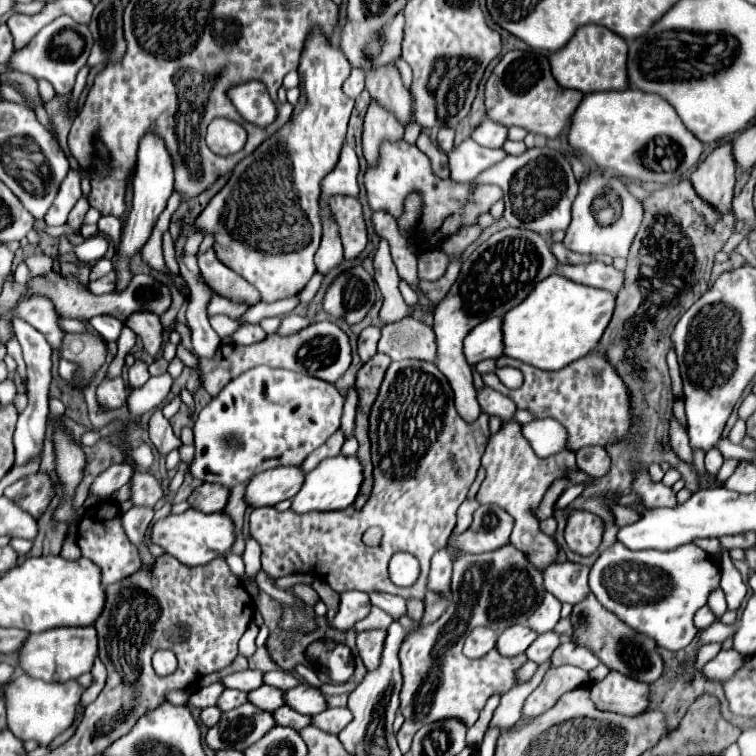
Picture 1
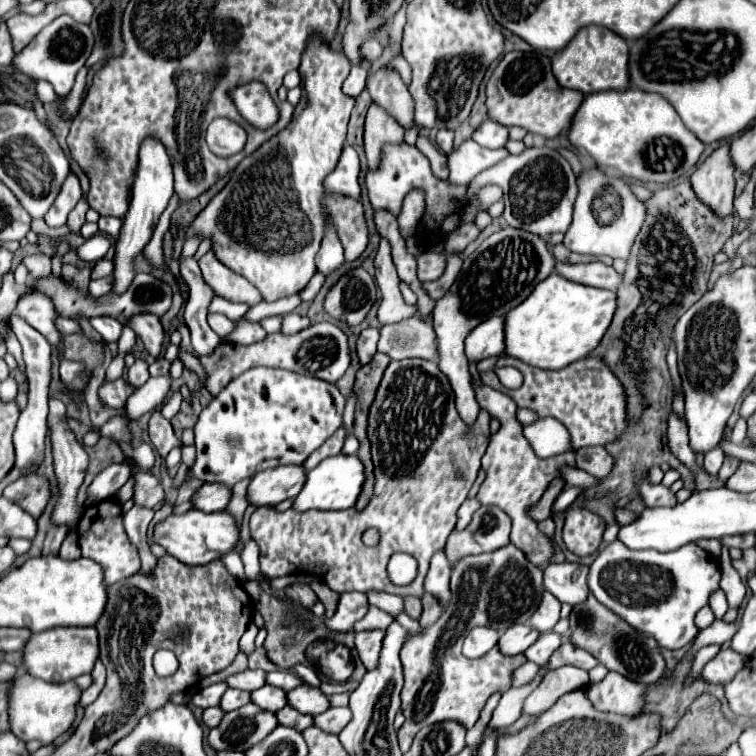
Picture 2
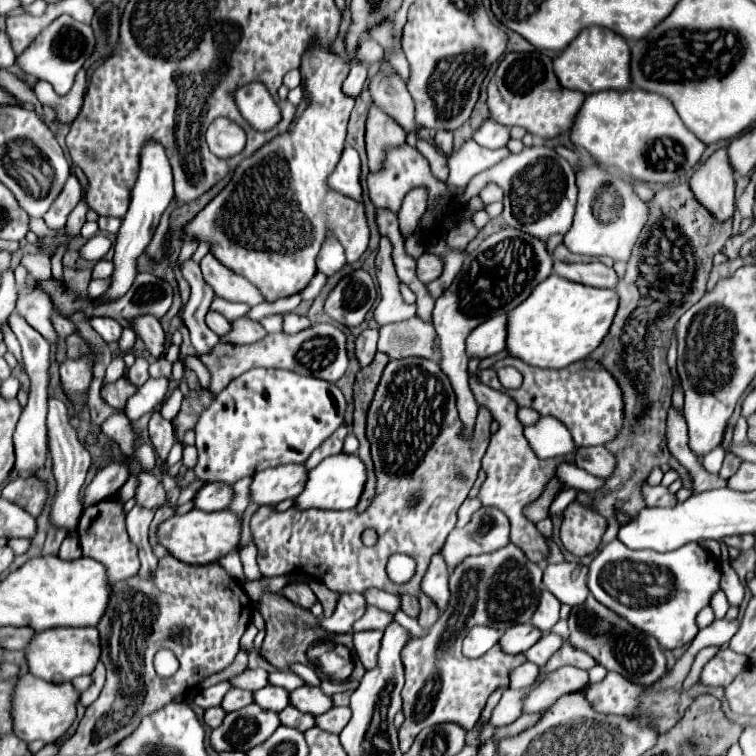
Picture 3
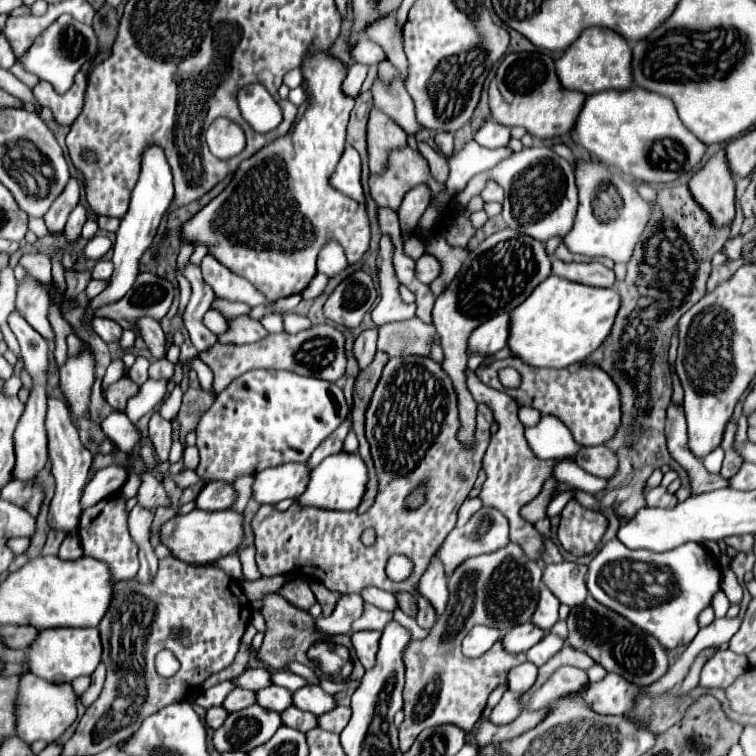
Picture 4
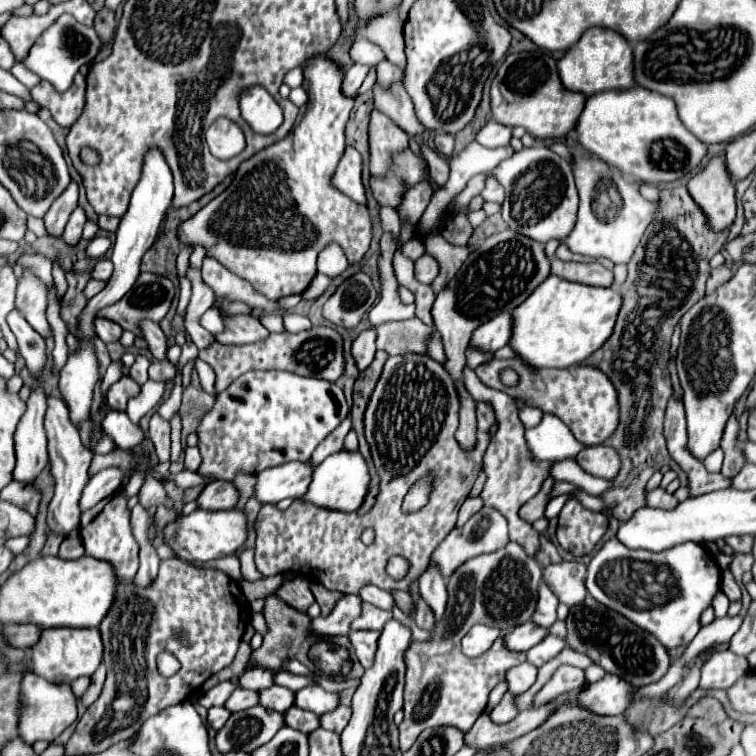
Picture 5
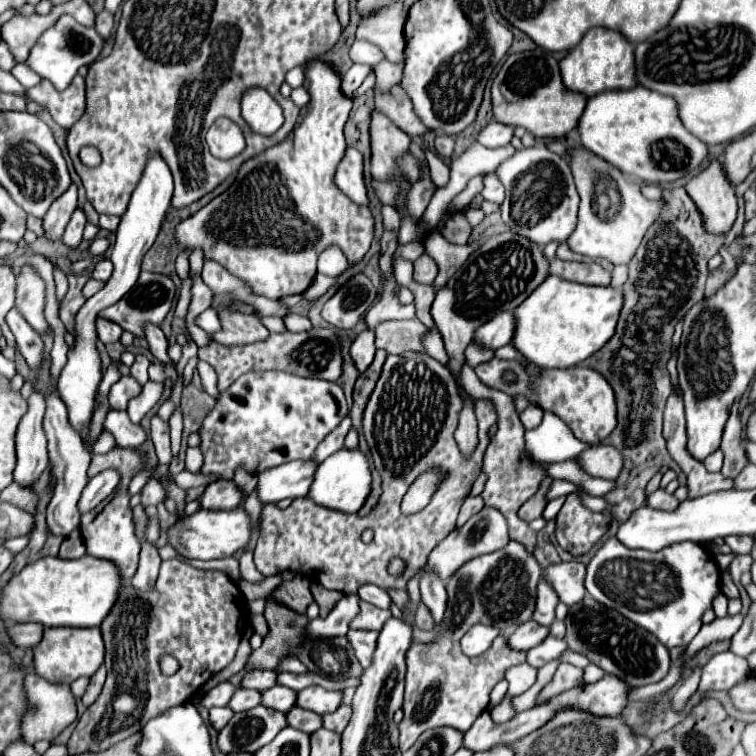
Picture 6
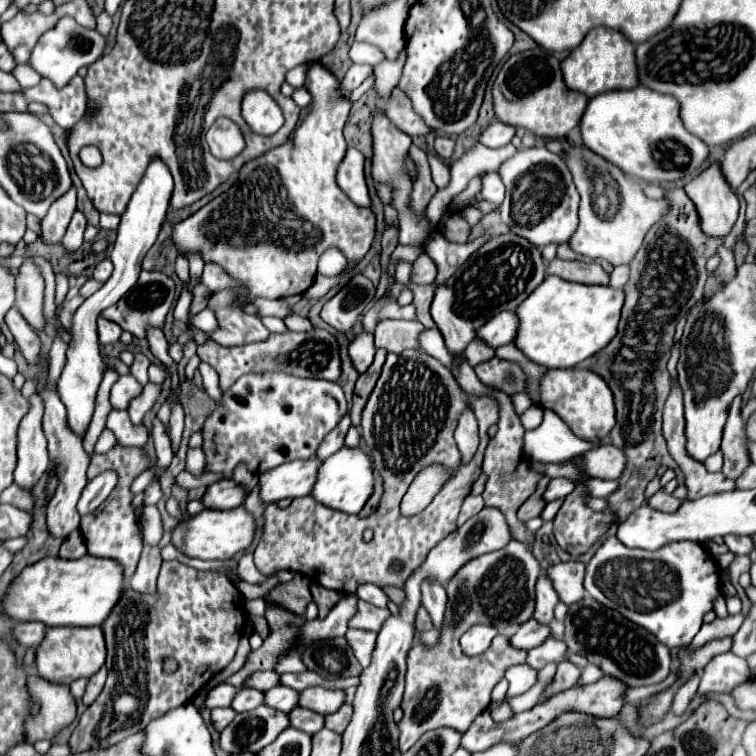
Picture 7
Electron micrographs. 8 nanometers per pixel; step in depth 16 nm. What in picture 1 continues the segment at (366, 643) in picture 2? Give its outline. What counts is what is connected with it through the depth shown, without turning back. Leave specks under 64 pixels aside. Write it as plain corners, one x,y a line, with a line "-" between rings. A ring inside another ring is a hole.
366,630
358,634
358,652
368,670
380,666
380,652
384,648
384,636
386,636
386,630

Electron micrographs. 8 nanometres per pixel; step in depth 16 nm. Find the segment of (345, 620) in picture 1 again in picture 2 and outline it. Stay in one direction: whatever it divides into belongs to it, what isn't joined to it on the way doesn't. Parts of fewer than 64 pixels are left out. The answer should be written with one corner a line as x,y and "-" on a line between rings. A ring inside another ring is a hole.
344,592
334,618
328,618
326,626
330,630
348,632
356,620
366,616
368,608
370,608
370,604
368,604
368,596
364,592

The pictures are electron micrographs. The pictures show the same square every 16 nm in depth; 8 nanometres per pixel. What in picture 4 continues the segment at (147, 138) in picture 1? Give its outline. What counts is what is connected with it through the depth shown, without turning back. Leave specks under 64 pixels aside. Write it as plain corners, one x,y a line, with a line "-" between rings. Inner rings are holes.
150,144
144,148
142,152
142,168
140,168
140,176
138,176
138,182
132,190
132,200
130,200
130,208
126,212
126,216
122,218
122,224
118,228
118,234
116,234
116,244
114,244
114,256
112,256
112,262
114,262
114,274
110,278
110,284
108,288
90,300
90,308
98,308
98,306
104,306
106,302
116,302
120,296
124,296
136,276
138,276
138,260
140,256
146,252
148,244
152,244
152,238
156,234
156,228
162,220
162,214
166,212
166,208
170,206
174,198
174,186
172,186
172,172
170,172
170,164
166,160
166,154
160,146
156,144

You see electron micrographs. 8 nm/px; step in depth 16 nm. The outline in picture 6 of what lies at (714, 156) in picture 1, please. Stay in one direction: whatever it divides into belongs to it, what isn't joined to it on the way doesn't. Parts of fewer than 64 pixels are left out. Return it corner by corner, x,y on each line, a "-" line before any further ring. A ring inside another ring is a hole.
722,158
710,160
710,164
686,184
686,190
698,204
708,232
724,234
732,228
738,202
734,196
734,184
724,172

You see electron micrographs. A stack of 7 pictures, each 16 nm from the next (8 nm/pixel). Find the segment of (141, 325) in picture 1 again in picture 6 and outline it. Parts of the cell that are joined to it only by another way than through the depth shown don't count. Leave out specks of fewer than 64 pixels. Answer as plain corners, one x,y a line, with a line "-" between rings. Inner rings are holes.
146,323
144,328
144,338
146,338
149,346
149,350
154,358
162,360
162,362
170,362
168,358
168,342
166,342
166,336
164,332
160,330
159,326
151,323

